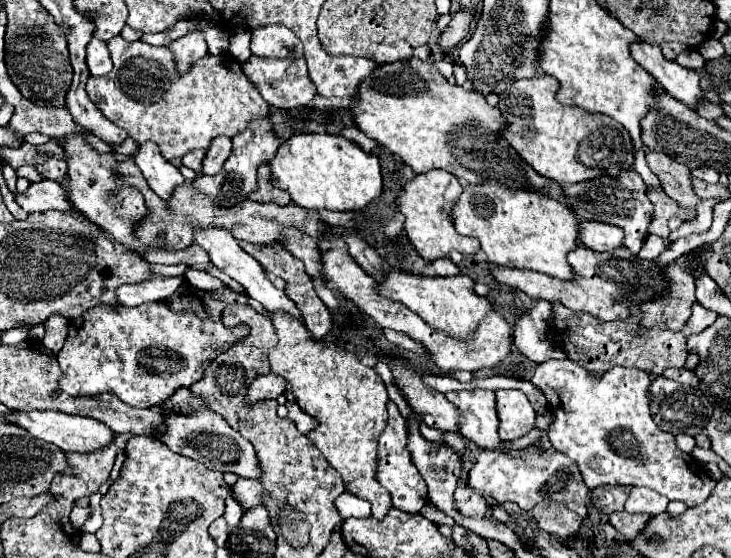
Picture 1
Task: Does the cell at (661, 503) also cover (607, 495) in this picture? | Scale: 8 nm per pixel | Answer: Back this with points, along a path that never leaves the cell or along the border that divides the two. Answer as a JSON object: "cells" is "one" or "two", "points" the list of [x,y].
{"cells":"two","points":[[624,509],[625,502],[627,502],[627,498],[629,497],[629,494],[631,493],[631,490],[634,487]]}

